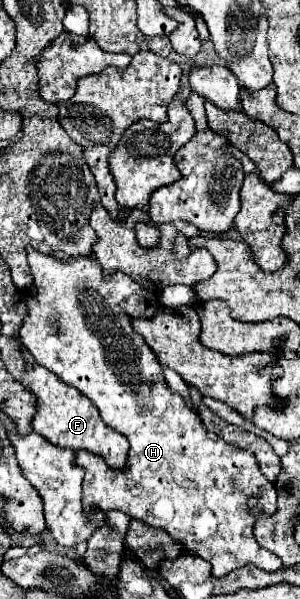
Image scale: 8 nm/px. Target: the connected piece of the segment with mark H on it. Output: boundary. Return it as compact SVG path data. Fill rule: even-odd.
M26 248L28 252L28 264L30 264L30 270L32 270L32 284L30 288L24 292L24 298L26 298L26 306L28 306L28 314L22 322L22 328L20 328L20 338L22 338L22 344L30 350L30 354L36 358L36 362L44 368L48 368L50 372L54 372L62 382L78 388L86 398L90 398L96 408L100 410L100 416L104 418L104 422L112 428L112 430L118 430L122 432L128 442L130 442L130 456L128 456L128 468L124 474L120 472L114 472L106 466L106 462L86 450L78 450L76 452L76 462L78 466L82 466L86 470L86 476L84 476L84 510L88 512L90 506L96 506L98 510L102 512L108 512L108 510L122 510L124 514L128 514L130 518L136 518L136 520L142 520L144 524L148 526L154 526L154 528L162 528L166 530L176 542L180 542L184 546L184 550L188 554L196 554L204 560L208 560L212 564L212 574L214 576L224 576L240 566L246 566L246 564L254 564L262 570L268 570L268 572L276 572L282 562L276 554L272 554L270 550L262 548L256 538L254 538L254 522L260 518L260 516L270 516L274 514L274 510L278 508L276 506L276 490L274 490L274 484L260 472L258 468L258 462L254 458L254 454L250 454L248 450L238 450L222 440L210 440L206 436L206 428L202 426L202 420L184 404L184 400L180 396L176 396L174 392L170 392L170 388L166 386L166 380L164 380L164 374L162 374L162 366L158 364L156 356L152 354L152 350L146 346L146 342L132 330L130 326L130 320L132 318L152 318L156 314L156 310L160 308L160 300L154 292L150 292L148 288L136 284L132 278L128 278L126 274L120 274L120 272L112 272L112 274L104 274L102 266L98 266L98 260L92 256L92 254L86 254L86 256L78 256L78 258L72 258L72 260L64 260L64 258L52 258L52 254L42 254L34 248ZM250 498L256 498L258 504L254 508L248 506Z

